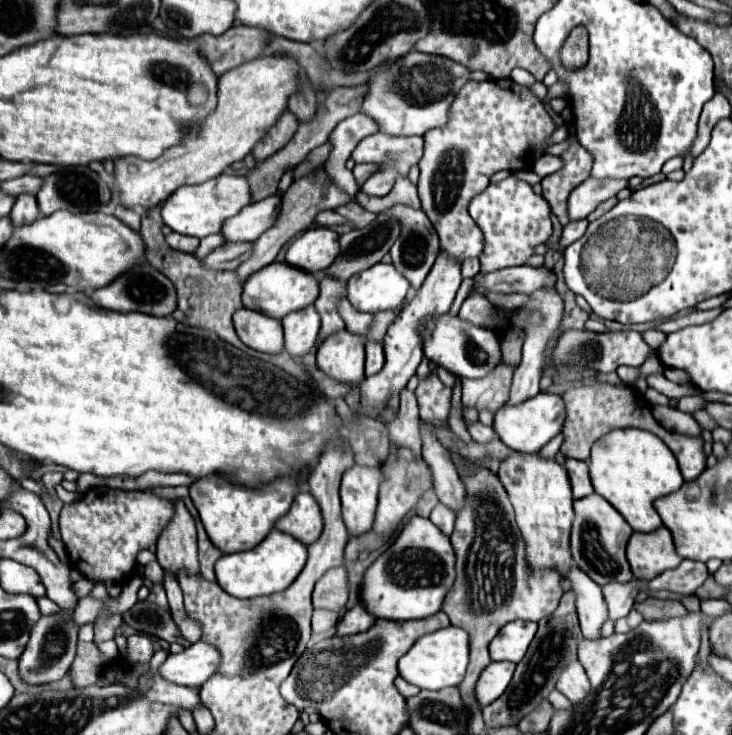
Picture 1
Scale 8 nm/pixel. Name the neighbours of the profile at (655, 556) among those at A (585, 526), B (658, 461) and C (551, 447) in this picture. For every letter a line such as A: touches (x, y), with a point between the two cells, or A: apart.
A: touches (627, 558)
B: touches (648, 532)
C: apart

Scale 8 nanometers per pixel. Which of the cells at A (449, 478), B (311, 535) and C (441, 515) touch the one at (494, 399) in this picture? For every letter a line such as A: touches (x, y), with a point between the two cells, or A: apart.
A: apart
B: apart
C: apart

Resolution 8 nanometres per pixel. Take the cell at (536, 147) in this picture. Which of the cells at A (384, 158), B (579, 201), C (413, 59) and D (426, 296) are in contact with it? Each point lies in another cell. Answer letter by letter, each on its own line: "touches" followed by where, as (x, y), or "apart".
A: touches (422, 149)
B: apart
C: touches (449, 111)
D: touches (451, 256)

